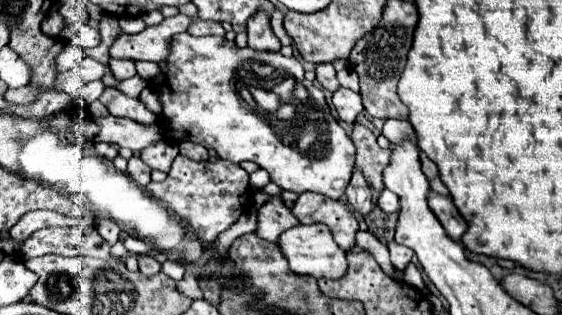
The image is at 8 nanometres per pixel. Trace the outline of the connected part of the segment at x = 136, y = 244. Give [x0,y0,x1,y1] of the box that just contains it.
[125,236,150,253]

